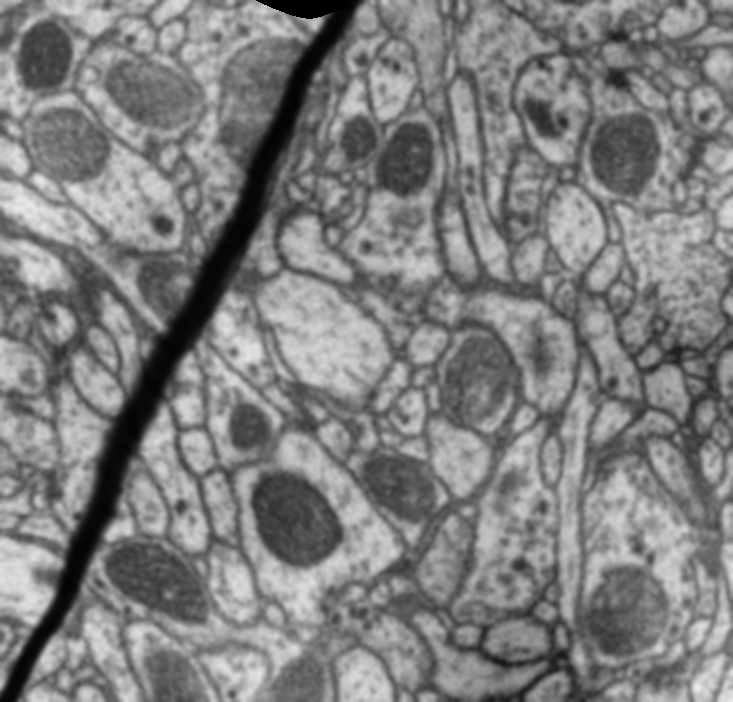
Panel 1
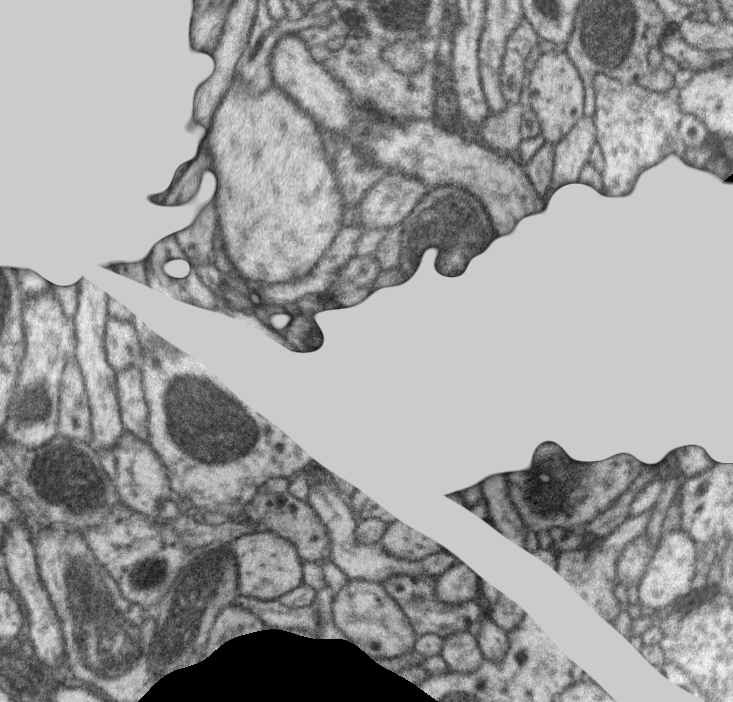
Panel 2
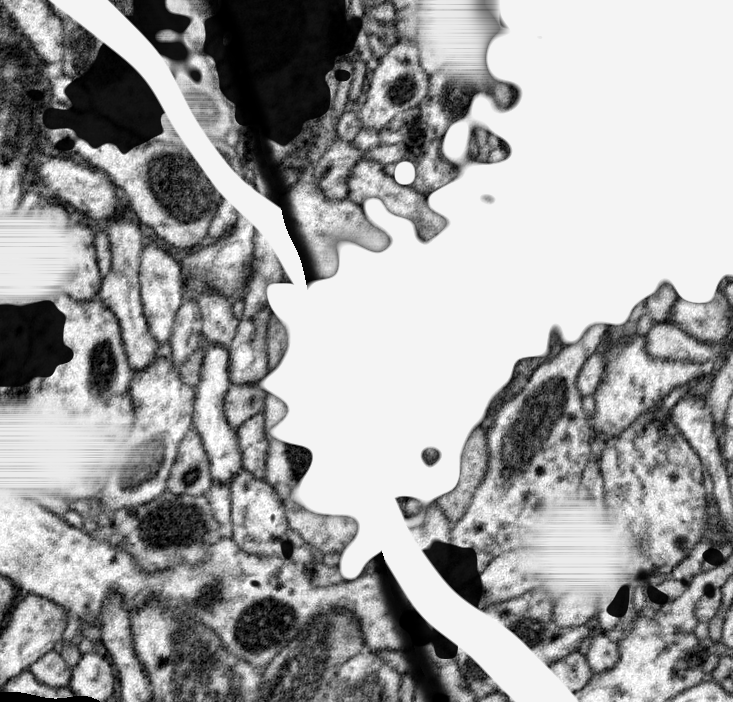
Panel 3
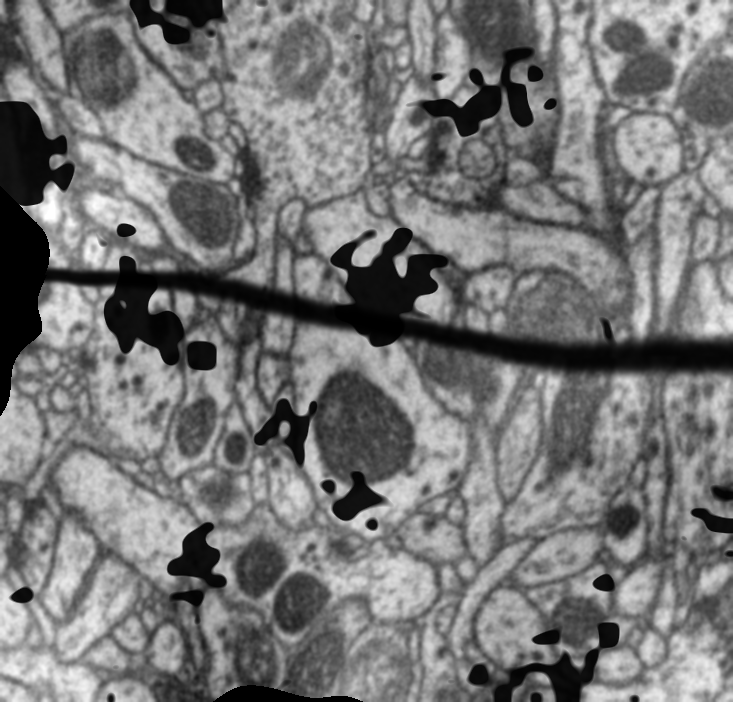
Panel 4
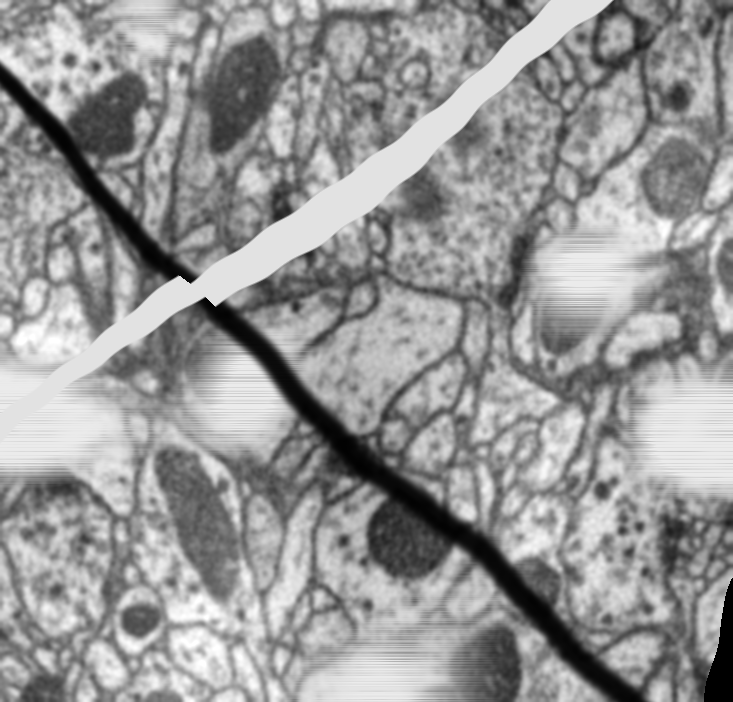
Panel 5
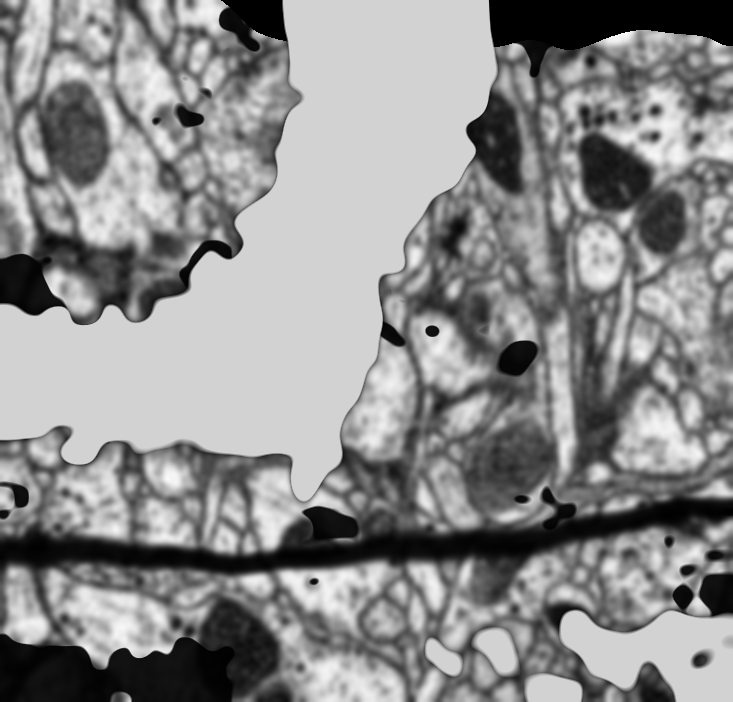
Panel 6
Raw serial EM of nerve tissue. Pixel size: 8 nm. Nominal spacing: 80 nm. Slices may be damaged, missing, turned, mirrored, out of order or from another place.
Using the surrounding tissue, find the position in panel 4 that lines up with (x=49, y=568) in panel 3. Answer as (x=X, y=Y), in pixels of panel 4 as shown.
(x=124, y=528)

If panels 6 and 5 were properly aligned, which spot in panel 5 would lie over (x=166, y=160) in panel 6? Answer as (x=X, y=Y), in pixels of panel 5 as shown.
(x=589, y=172)

